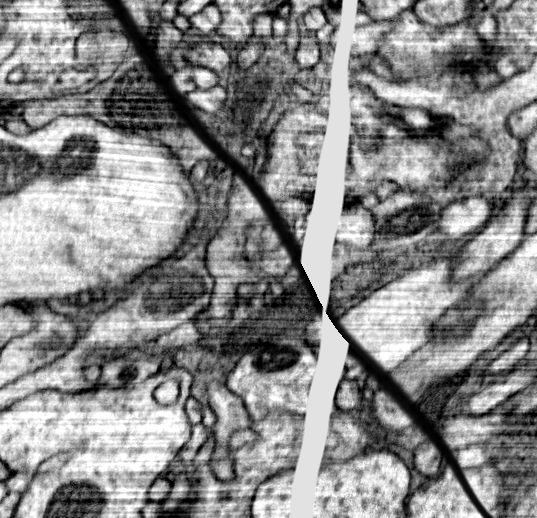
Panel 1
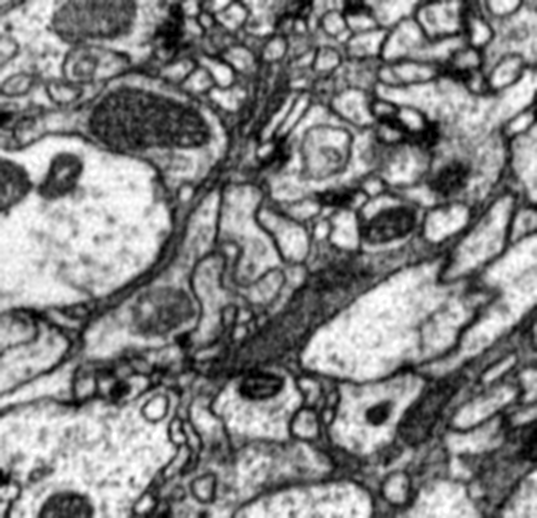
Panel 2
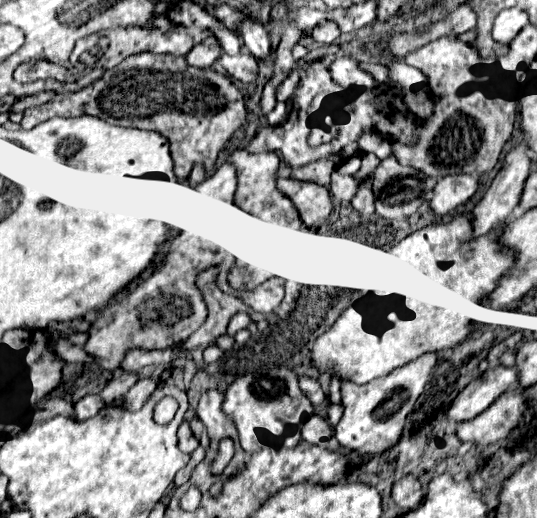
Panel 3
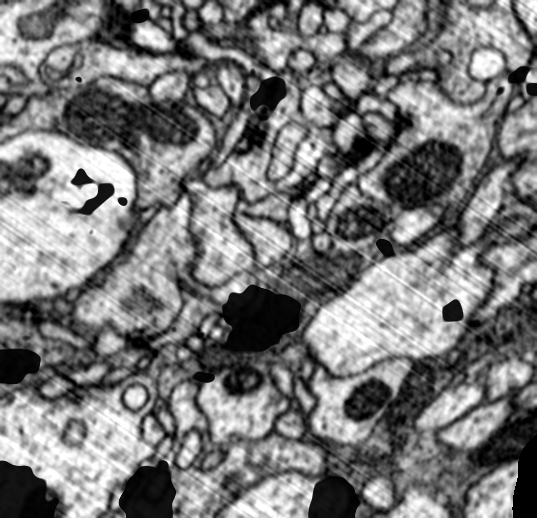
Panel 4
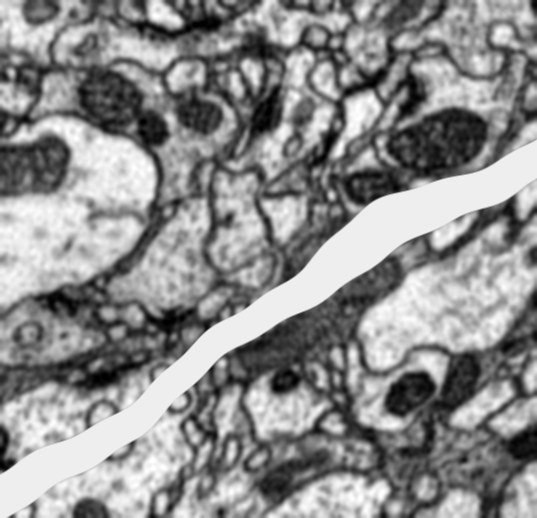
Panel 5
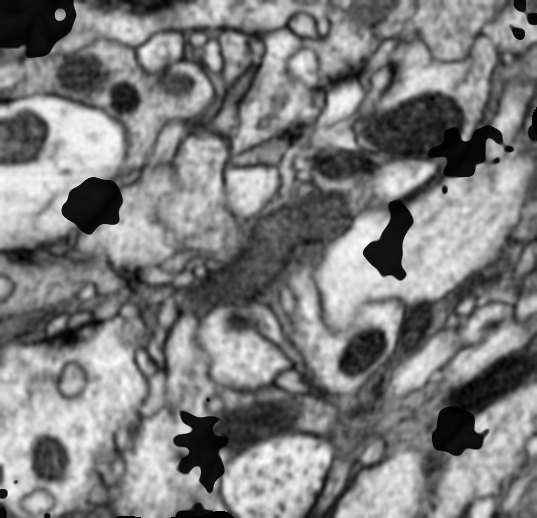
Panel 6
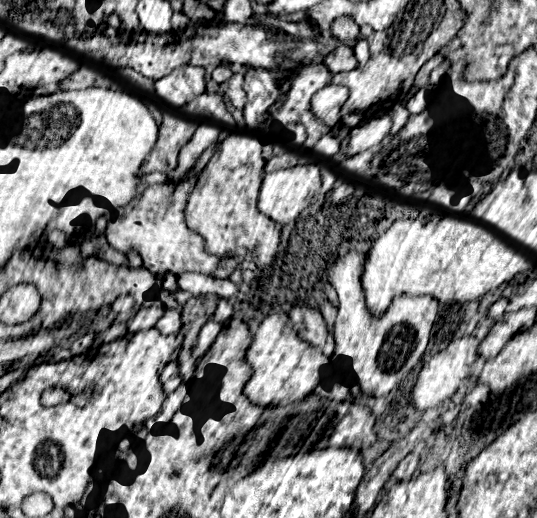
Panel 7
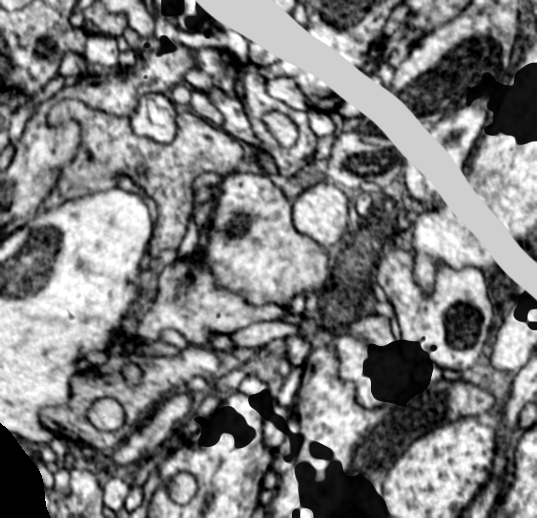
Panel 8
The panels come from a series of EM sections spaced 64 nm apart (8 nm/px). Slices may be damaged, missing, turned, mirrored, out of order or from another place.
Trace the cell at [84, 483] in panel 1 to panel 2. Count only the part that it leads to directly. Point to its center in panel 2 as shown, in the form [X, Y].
[98, 458]

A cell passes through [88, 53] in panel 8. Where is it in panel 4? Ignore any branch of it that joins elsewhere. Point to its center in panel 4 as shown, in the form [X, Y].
[144, 33]

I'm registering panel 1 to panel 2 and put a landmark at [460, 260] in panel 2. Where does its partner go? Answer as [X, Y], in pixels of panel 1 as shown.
[477, 254]

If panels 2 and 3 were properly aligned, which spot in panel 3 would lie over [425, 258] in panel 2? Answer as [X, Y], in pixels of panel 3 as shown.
[437, 226]

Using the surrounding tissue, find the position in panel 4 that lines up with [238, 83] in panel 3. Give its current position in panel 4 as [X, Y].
[206, 113]

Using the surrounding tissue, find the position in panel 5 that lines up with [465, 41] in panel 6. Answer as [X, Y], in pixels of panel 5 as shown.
[496, 58]

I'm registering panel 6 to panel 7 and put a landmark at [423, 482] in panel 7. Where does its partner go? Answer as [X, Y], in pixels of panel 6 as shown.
[390, 467]

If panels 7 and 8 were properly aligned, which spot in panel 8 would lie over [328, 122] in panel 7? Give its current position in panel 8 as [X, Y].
[305, 107]

